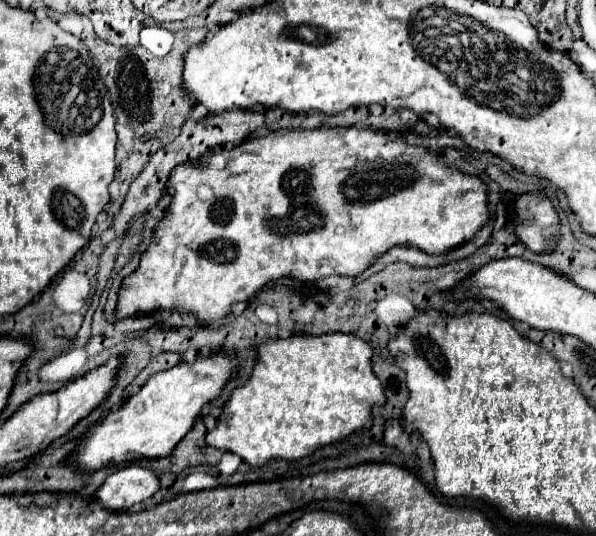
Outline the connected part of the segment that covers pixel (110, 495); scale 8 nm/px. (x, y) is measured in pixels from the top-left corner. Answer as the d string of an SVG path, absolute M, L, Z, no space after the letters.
M128 465L124 469L118 469L104 481L104 485L96 491L96 501L110 511L120 511L128 509L134 503L146 501L156 491L158 491L156 473L138 465Z

